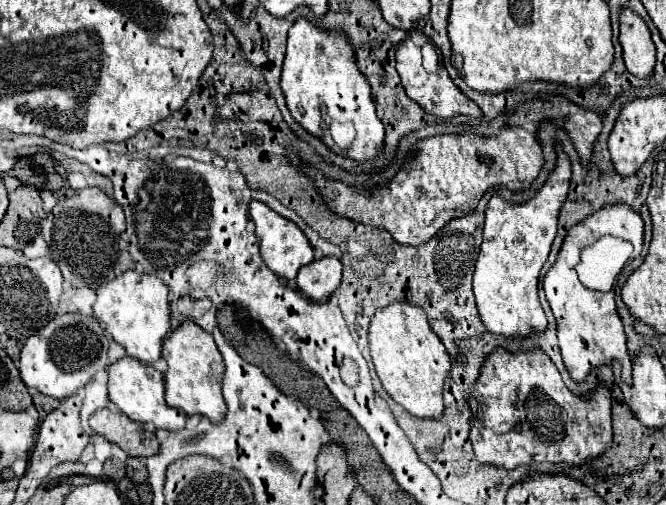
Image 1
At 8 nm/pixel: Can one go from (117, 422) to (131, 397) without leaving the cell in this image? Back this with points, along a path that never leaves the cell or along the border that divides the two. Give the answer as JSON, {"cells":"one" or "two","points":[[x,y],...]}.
{"cells":"two","points":[[116,409],[119,410],[119,412],[124,413],[124,415],[127,415],[130,419],[133,419],[138,423],[148,425],[148,427],[153,429]]}

